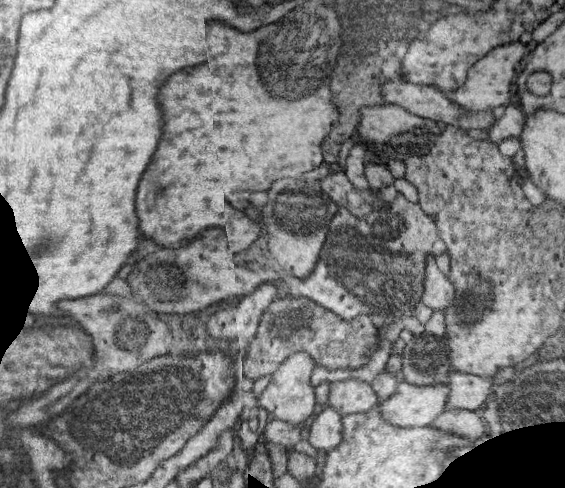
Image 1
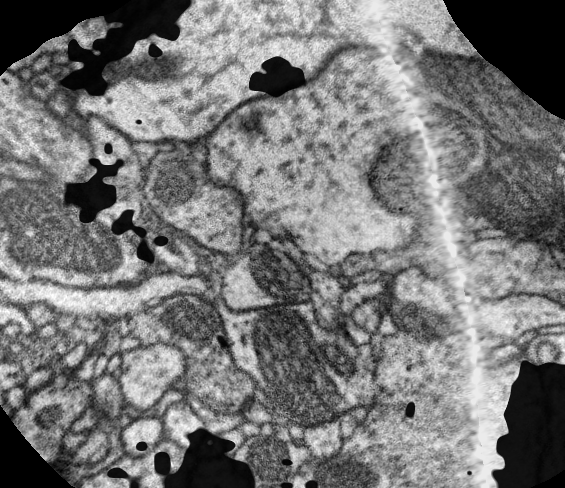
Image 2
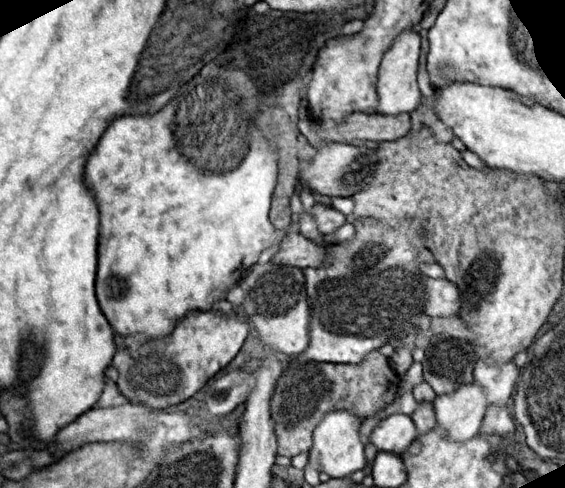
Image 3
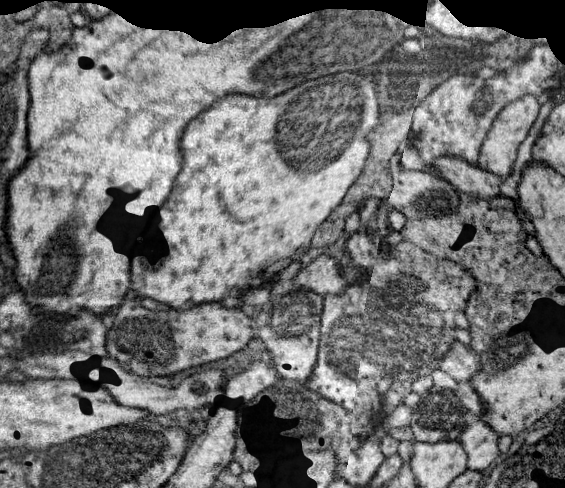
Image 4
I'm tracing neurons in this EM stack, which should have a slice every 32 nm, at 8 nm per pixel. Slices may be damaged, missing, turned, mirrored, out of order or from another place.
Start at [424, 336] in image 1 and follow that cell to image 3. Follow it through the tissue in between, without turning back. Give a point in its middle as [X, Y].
[447, 365]

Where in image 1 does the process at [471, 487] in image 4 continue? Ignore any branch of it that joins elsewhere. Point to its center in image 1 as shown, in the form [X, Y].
[464, 422]

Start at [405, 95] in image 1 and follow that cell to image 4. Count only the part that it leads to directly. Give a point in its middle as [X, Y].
[468, 179]

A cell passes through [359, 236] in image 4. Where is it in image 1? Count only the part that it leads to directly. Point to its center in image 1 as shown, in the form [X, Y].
[377, 175]

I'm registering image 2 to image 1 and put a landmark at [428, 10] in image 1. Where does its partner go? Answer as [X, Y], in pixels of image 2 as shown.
[538, 230]

